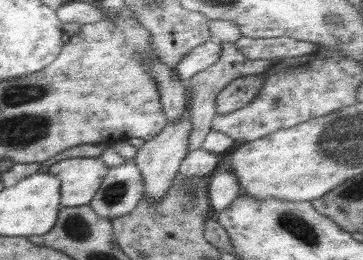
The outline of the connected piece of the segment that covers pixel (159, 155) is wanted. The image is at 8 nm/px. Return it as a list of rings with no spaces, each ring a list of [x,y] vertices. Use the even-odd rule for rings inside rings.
[[[187,110],[177,123],[167,123],[157,136],[146,141],[144,146],[138,149],[133,162],[140,168],[144,178],[145,200],[149,204],[159,204],[165,198],[167,190],[173,186],[173,180],[175,180],[175,176],[179,175],[181,163],[184,162],[185,156],[188,154],[189,131],[191,131],[190,111]]]

